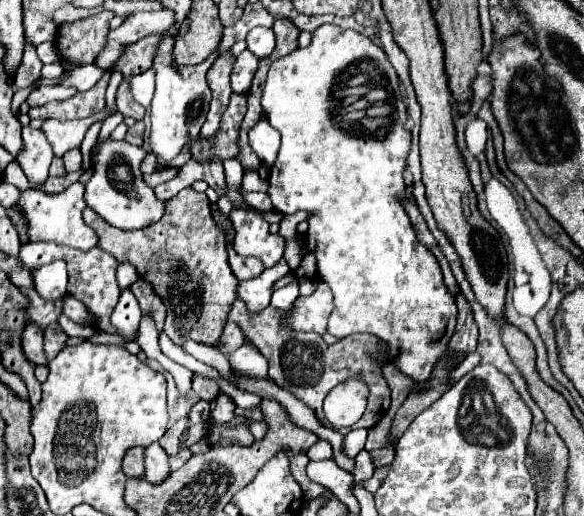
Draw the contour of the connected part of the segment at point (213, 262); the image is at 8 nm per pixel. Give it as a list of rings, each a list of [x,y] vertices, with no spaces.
[[[192,188],[180,190],[166,202],[166,212],[156,224],[134,232],[116,230],[100,222],[88,208],[82,212],[82,218],[96,232],[98,248],[112,254],[118,262],[134,264],[138,274],[154,286],[168,308],[164,332],[176,346],[182,346],[186,340],[214,348],[220,344],[230,306],[236,300],[238,280],[228,266],[224,230],[212,220],[206,194]]]

